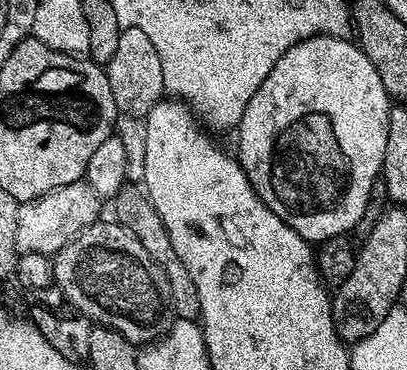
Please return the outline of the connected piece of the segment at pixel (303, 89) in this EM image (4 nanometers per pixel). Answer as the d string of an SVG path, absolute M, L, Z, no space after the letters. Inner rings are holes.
M316 34L313 38L302 38L299 44L287 48L287 52L283 52L283 56L279 56L275 68L271 68L271 72L267 72L267 80L263 80L263 84L259 84L255 96L251 96L240 122L235 127L235 135L237 134L235 157L240 162L247 180L263 200L263 204L267 204L267 208L271 208L271 212L275 212L275 216L279 216L279 220L283 220L288 226L295 228L295 232L299 232L299 236L303 236L310 244L320 244L328 238L348 235L350 233L348 230L353 230L360 224L361 217L364 216L365 209L369 206L373 185L378 185L379 182L383 152L387 149L387 120L389 119L390 105L389 93L383 88L383 80L379 80L379 72L375 68L375 64L371 64L371 60L367 60L367 56L356 41L332 38L330 34Z

